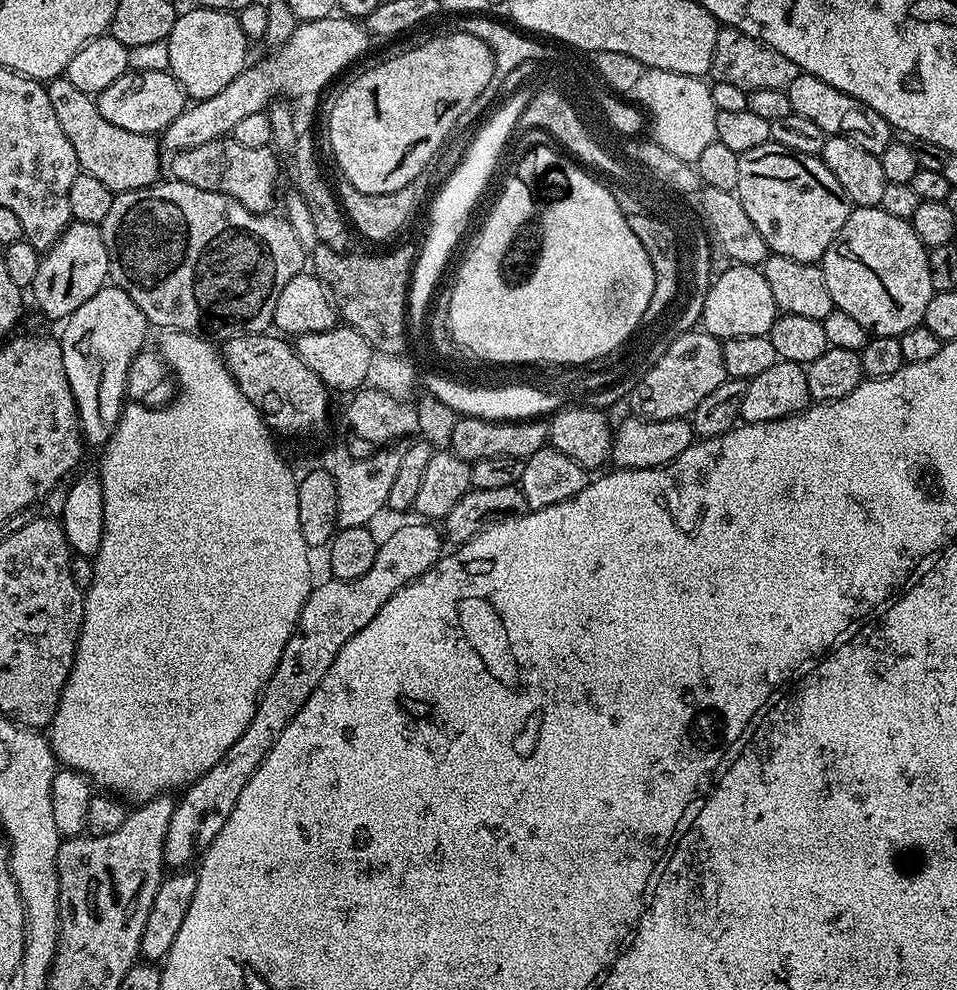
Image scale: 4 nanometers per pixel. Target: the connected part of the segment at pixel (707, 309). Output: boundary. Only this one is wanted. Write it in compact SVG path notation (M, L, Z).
M734 264L726 274L711 281L700 320L703 331L723 342L730 338L769 335L777 315L774 294L770 294L770 285L766 283L763 271L750 264Z

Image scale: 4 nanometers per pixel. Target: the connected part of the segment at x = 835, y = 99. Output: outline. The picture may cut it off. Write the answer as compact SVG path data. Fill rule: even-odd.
M801 72L798 78L794 78L794 82L790 82L786 91L790 98L792 112L814 122L814 126L818 126L818 130L822 130L825 137L850 138L850 142L858 142L858 146L862 146L862 150L870 150L870 154L879 157L882 150L886 150L886 146L894 143L894 129L891 124L886 122L886 118L882 118L882 114L878 114L878 110L874 110L870 106L866 106L866 102L858 102L858 98L830 86L830 82L822 82L822 78L818 78L814 74Z

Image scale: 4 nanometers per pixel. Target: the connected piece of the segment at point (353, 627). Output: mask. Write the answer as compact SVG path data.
M428 522L419 523L404 524L401 528L394 529L385 540L383 537L379 541L380 549L374 558L374 566L370 566L370 570L366 570L362 578L353 580L328 578L325 584L317 583L313 587L306 598L306 606L302 606L302 614L298 618L294 634L290 634L290 642L286 642L286 650L282 650L282 658L278 658L278 666L274 674L264 685L264 692L260 695L260 701L254 710L254 718L250 718L250 726L246 726L246 734L242 734L242 738L238 738L238 742L234 742L234 746L230 746L230 750L226 750L226 754L222 754L222 758L218 758L218 762L214 762L214 766L210 766L208 772L203 772L193 784L183 789L181 796L184 797L179 797L170 826L166 830L164 863L169 869L180 870L191 865L188 863L192 859L195 861L198 853L203 854L210 846L210 842L214 842L218 830L226 826L226 818L230 818L230 810L234 810L234 802L238 802L238 794L242 794L242 786L246 786L246 782L254 778L254 770L262 766L266 754L270 754L274 742L278 742L278 734L282 734L282 730L290 726L294 714L302 710L306 698L310 698L310 694L314 694L322 678L326 678L334 658L338 658L340 647L350 642L350 638L354 638L354 634L358 634L362 626L367 626L373 620L374 614L378 614L378 610L382 610L382 606L390 602L390 598L399 588L426 574L426 570L430 570L440 561L446 548L441 529L431 528L433 525Z

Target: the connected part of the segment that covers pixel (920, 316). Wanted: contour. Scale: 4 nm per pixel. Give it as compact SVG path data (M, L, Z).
M878 206L874 208L853 207L852 213L848 215L846 222L842 226L842 230L838 230L834 242L830 242L830 246L825 250L824 258L819 261L819 265L821 270L826 274L826 286L830 289L830 298L835 307L846 310L846 314L852 315L872 336L900 336L906 330L916 328L919 324L923 324L926 306L930 306L930 298L934 293L930 286L928 253L929 249L924 247L924 244L918 238L918 234L914 234L914 230L909 221L903 220L902 218L894 218L894 214L886 214L886 210L882 210Z

